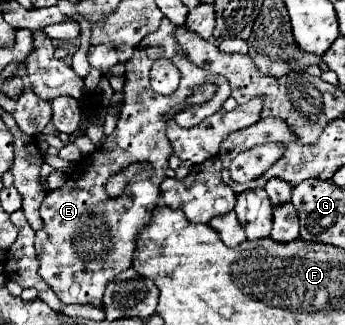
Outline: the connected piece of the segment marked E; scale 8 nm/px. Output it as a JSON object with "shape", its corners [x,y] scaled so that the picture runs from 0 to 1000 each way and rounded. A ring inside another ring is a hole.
{"shape":[[[470,55],[452,98],[412,117],[412,129],[388,148],[388,172],[365,191],[359,228],[359,320],[348,345],[348,369],[336,400],[313,418],[307,443],[278,455],[267,474],[243,480],[238,498],[191,542],[191,566],[180,578],[145,585],[116,634],[116,665],[128,677],[128,708],[104,714],[104,782],[116,806],[116,849],[139,868],[139,880],[162,898],[162,911],[191,935],[278,935],[296,942],[296,905],[319,862],[330,862],[348,837],[383,818],[383,782],[394,763],[394,732],[412,702],[429,695],[441,646],[464,609],[464,566],[481,548],[487,486],[499,480],[499,449],[481,425],[481,388],[504,369],[516,388],[551,394],[586,375],[597,357],[620,351],[643,332],[643,314],[667,295],[667,265],[643,234],[597,228],[597,215],[539,191],[516,135],[504,129],[504,74],[487,55]],[[452,185],[493,185],[522,215],[522,265],[504,289],[470,295],[441,283],[435,271],[435,209]],[[586,246],[632,246],[626,289],[586,314],[557,320],[551,295]],[[504,326],[528,326],[504,357],[487,345]],[[377,498],[435,498],[446,511],[446,542],[400,535],[377,554],[359,597],[342,609],[319,609],[301,591],[301,566],[313,542],[354,523]]]}

